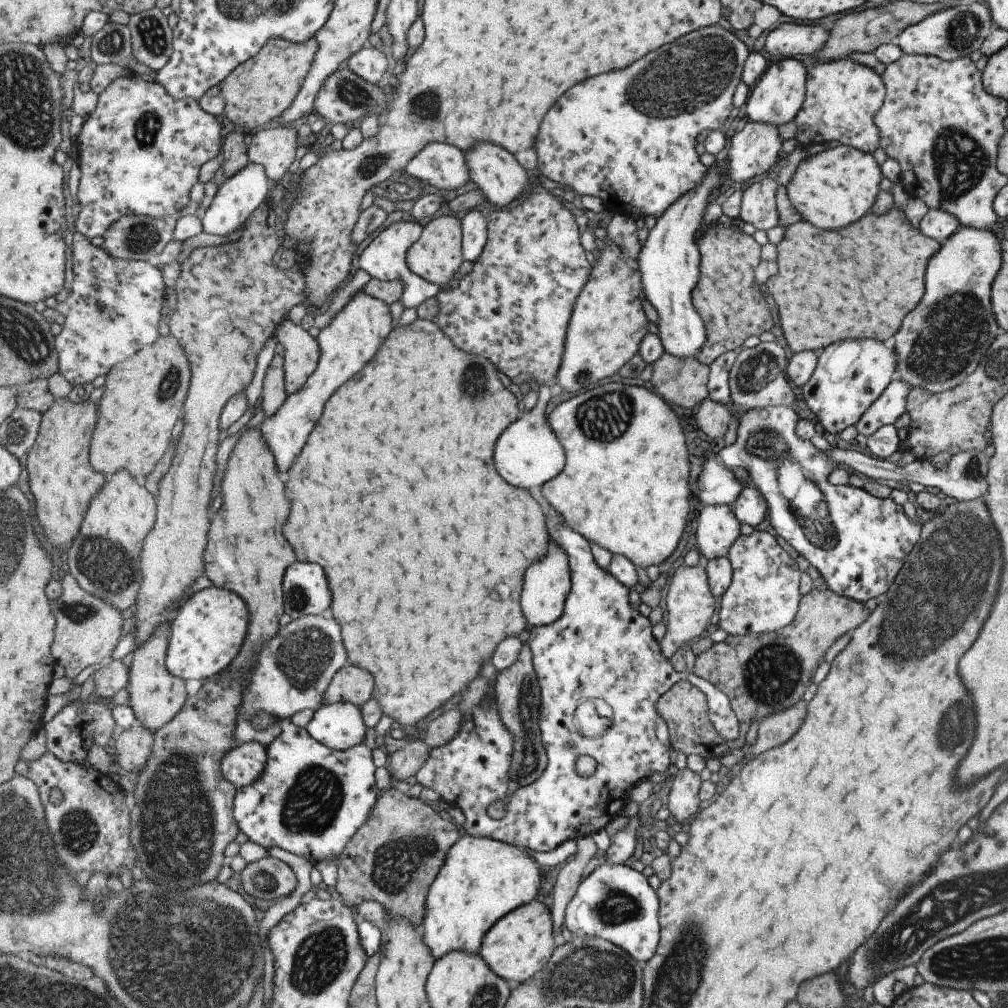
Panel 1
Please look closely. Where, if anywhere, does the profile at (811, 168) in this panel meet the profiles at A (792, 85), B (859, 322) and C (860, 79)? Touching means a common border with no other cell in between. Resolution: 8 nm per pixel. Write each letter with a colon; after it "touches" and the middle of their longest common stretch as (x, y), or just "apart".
A: apart
B: touches (832, 229)
C: touches (850, 146)

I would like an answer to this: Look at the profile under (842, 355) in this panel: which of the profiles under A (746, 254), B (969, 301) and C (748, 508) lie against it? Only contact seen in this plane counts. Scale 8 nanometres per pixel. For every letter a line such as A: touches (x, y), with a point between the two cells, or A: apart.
A: apart
B: touches (895, 357)
C: apart

